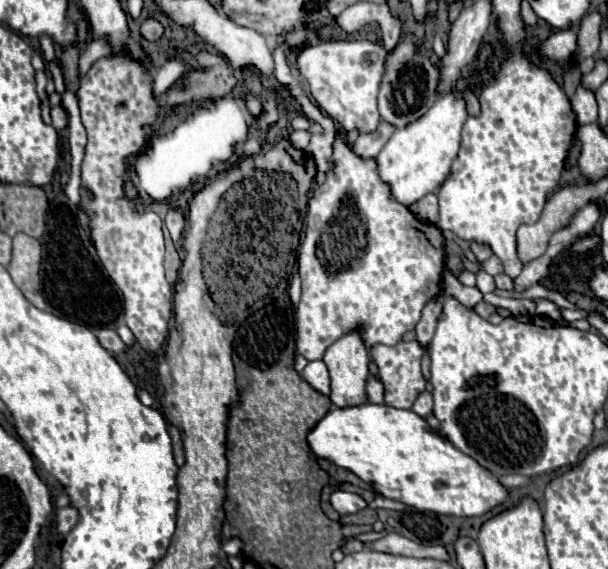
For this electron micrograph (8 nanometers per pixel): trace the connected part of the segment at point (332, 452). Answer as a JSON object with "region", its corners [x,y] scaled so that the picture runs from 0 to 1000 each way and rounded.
{"region":[[[595,710],[572,721],[546,717],[507,763],[507,780],[520,801],[549,812],[553,819],[579,826],[599,847],[609,847],[622,868],[648,879],[661,879],[691,900],[717,900],[730,907],[783,910],[829,886],[839,872],[836,858],[816,833],[789,819],[776,801],[757,794],[737,770],[701,752],[701,738],[678,721],[658,721],[635,710]]]}

